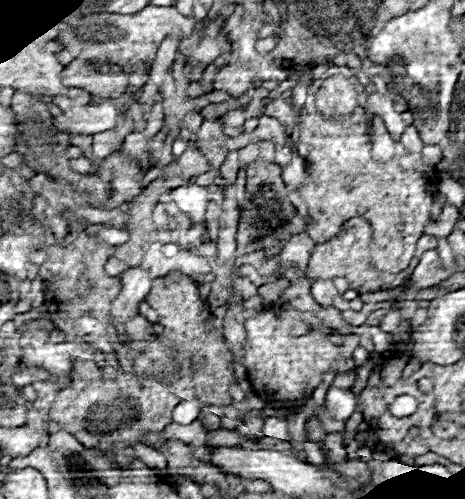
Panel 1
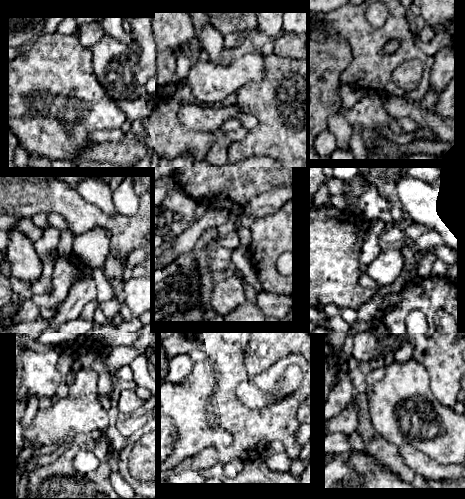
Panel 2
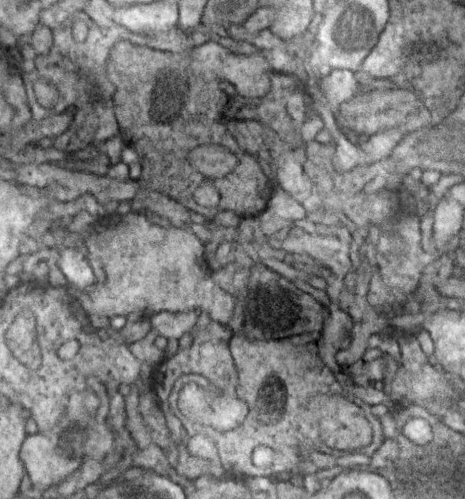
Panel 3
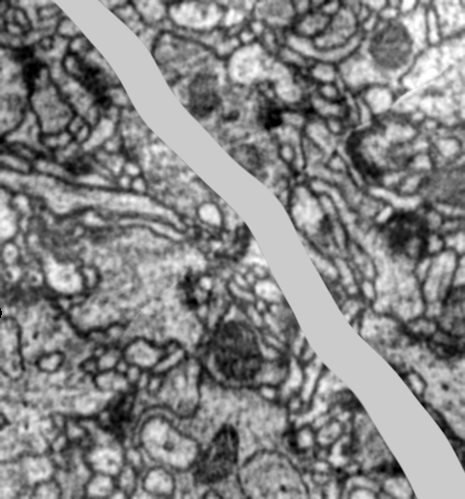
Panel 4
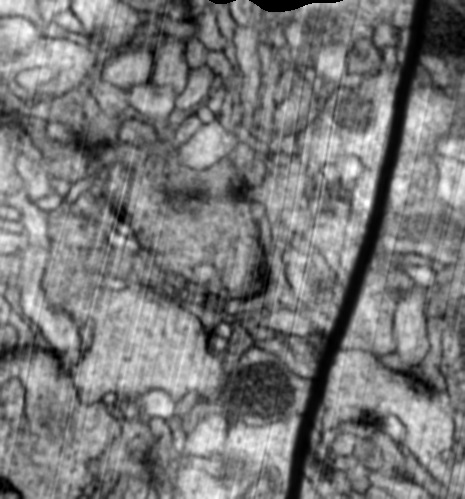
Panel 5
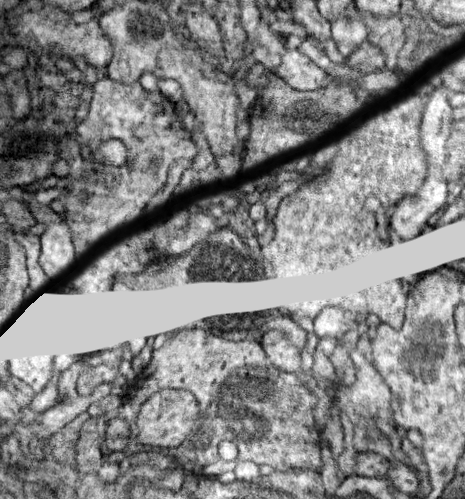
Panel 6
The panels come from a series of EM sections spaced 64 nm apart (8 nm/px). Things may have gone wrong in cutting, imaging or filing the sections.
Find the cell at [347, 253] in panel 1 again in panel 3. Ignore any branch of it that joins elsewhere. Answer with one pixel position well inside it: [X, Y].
[209, 356]

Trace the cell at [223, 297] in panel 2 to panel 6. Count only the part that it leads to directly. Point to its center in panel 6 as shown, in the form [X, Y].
[327, 233]

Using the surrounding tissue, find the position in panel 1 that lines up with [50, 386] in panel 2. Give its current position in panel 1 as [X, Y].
[222, 50]

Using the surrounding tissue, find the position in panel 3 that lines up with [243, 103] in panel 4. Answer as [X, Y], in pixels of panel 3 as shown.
[205, 103]

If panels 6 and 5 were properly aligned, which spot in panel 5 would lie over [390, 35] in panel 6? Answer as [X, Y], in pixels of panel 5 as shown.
[112, 108]

